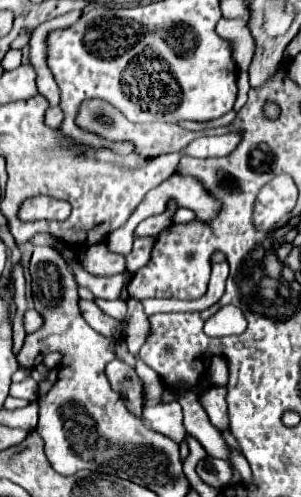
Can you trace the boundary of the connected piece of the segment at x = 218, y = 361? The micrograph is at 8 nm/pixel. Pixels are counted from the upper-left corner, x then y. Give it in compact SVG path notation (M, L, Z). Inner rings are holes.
M211 357L211 365L207 369L207 379L211 385L227 385L227 363L221 357Z

